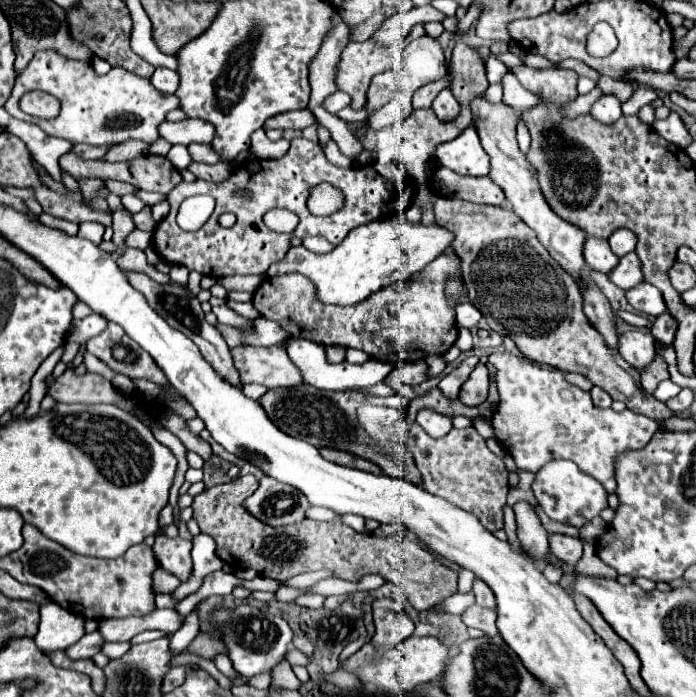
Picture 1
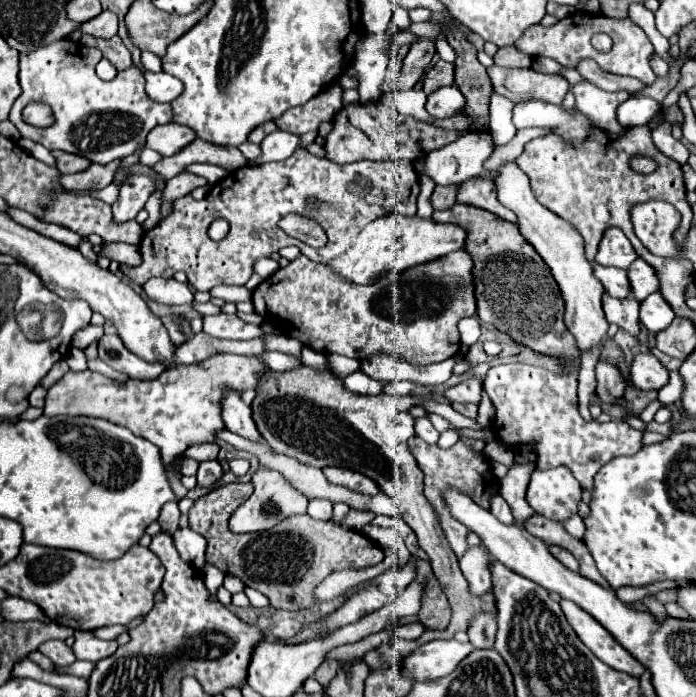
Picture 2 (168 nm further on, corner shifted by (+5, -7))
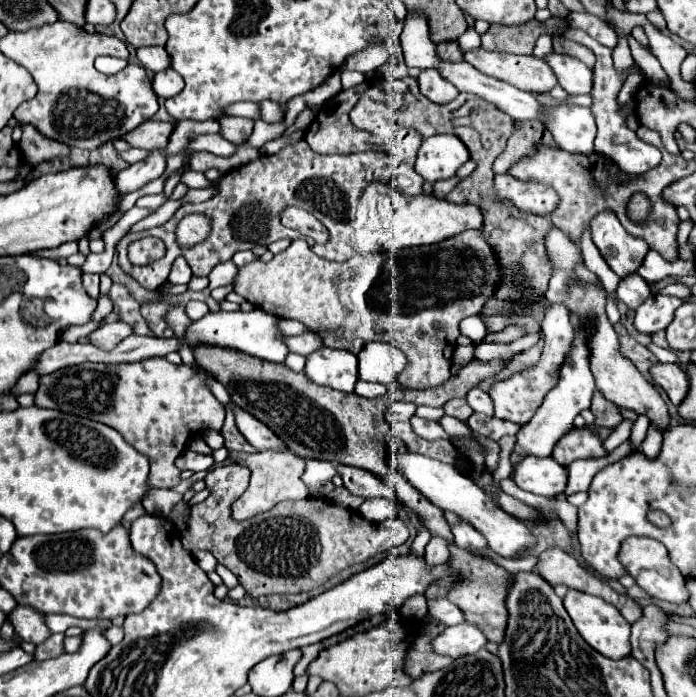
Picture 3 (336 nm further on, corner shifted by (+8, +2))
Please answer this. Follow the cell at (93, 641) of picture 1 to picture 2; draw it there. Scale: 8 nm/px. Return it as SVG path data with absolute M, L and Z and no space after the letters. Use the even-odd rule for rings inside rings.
M48 640L48 642L42 642L38 646L38 650L48 656L56 666L68 666L76 660L72 648L68 648L62 640Z

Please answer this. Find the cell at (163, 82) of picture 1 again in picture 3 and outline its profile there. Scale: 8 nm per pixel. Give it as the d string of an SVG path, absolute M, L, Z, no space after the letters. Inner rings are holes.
M167 67L165 71L159 71L153 79L153 91L157 93L157 97L163 97L163 99L169 99L177 93L183 91L183 77L173 71L171 67Z

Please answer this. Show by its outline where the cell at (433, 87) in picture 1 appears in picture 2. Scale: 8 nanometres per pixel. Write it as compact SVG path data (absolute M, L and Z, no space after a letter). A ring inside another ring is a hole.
M438 60L426 72L424 92L430 94L430 92L434 92L434 88L442 88L442 86L450 86L450 84L454 84L454 64L448 64L444 60Z

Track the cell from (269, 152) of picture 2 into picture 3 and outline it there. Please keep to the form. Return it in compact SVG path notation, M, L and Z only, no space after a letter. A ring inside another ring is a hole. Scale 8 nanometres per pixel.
M239 102L224 109L225 115L241 116L257 120L260 117L259 105L254 102Z

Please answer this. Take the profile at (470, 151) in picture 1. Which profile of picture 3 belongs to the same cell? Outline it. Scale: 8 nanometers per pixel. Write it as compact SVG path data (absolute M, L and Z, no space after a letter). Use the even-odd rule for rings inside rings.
M433 135L423 139L419 147L415 171L423 179L435 183L453 177L469 159L469 149L457 135Z

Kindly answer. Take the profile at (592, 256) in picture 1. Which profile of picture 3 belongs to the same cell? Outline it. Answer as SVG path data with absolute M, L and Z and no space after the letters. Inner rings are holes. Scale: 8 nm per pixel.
M631 273L631 275L625 275L619 285L617 285L617 291L615 295L619 297L619 301L623 301L627 307L631 309L637 309L649 295L649 285L637 275L637 273Z

